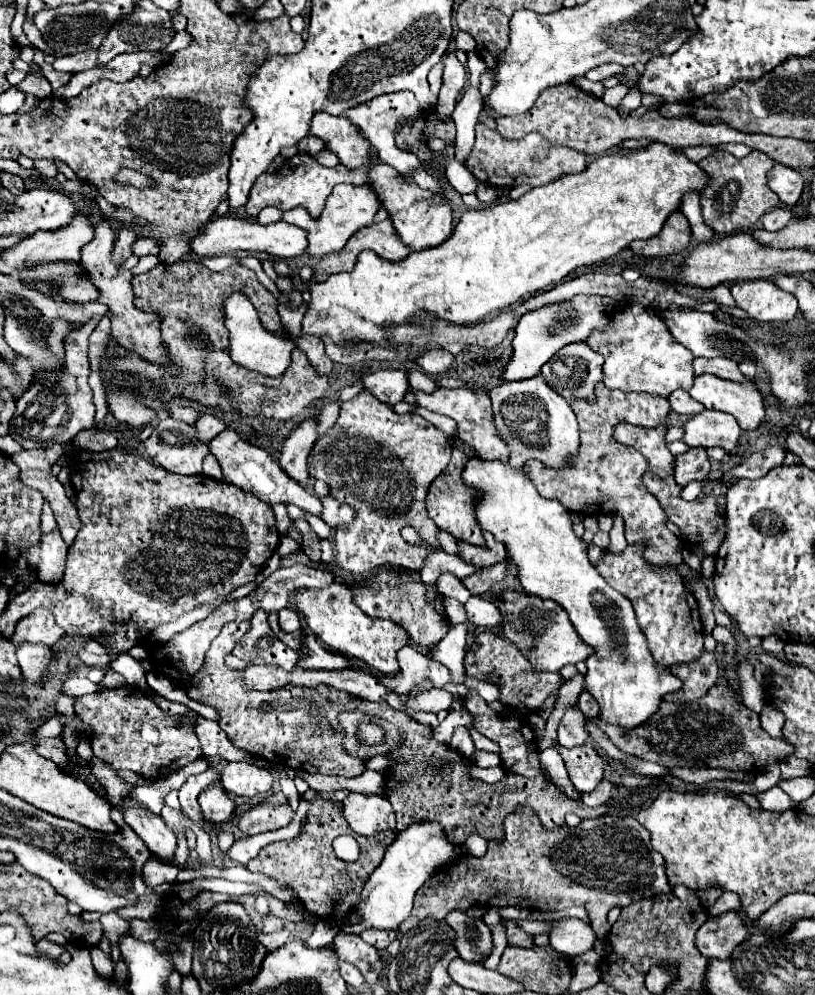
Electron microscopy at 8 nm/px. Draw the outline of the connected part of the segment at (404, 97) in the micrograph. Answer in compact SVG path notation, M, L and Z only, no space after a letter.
M401 91L401 93L389 93L389 95L381 95L373 101L367 101L365 105L357 105L353 109L349 109L345 115L359 127L359 131L369 139L369 143L373 145L373 149L379 153L379 157L389 163L391 167L395 167L399 173L405 173L405 175L411 175L413 183L417 183L421 189L425 191L431 191L431 193L437 193L441 197L445 197L445 189L441 187L441 183L431 177L427 173L427 169L421 165L421 161L413 155L413 153L407 153L407 151L401 151L397 149L395 145L395 133L401 129L401 123L409 117L415 117L417 111L421 111L421 107L417 105L417 99L413 93L409 91Z

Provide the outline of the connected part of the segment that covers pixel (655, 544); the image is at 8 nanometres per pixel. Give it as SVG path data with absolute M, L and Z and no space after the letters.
M601 383L597 385L597 401L575 401L573 411L581 427L581 445L573 465L569 469L551 469L541 461L525 463L525 469L539 495L561 501L561 505L571 513L585 513L589 507L606 514L619 513L624 519L627 543L641 545L643 559L647 563L657 567L683 563L681 541L677 539L675 543L675 535L665 527L667 515L663 513L657 499L651 497L641 483L641 475L647 469L645 457L633 447L623 447L611 437L613 427L621 421L631 425L657 425L665 421L669 415L669 401L647 393L611 391Z

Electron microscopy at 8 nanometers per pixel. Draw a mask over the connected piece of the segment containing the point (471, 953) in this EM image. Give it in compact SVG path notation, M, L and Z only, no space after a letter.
M455 909L453 913L449 913L445 921L457 933L455 947L459 957L463 957L465 961L479 961L479 963L489 957L493 949L491 929L481 919L469 917L467 913Z

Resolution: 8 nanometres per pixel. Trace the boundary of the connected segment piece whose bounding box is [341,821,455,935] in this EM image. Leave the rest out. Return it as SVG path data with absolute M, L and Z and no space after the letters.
M421 821L397 833L397 839L385 851L383 863L373 871L373 875L365 883L361 891L361 905L341 925L341 931L355 935L359 935L363 929L369 927L397 931L413 909L413 897L417 889L431 877L431 873L437 873L437 869L453 861L453 857L455 857L455 847L445 839L445 833L439 823Z

